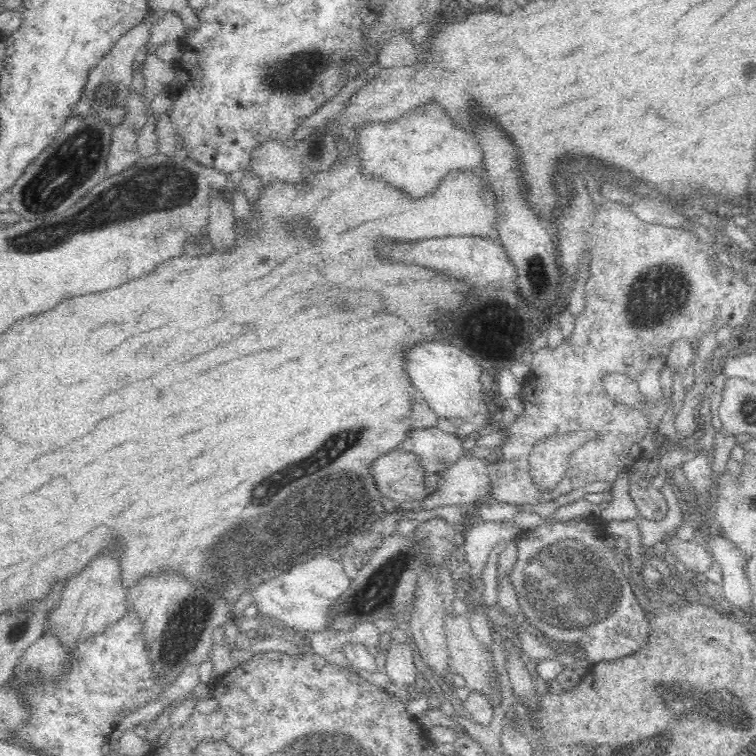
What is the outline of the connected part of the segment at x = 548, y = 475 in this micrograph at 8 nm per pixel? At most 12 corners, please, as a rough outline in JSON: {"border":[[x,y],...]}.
{"border":[[592,431],[554,434],[529,454],[531,482],[550,492]]}

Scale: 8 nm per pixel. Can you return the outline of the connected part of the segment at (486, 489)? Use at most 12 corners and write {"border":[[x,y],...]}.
{"border":[[460,457],[439,474],[423,508],[490,499],[487,464]]}

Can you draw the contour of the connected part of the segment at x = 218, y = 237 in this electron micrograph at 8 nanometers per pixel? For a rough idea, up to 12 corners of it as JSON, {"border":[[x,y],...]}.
{"border":[[211,192],[208,236],[216,250],[232,248],[234,210]]}

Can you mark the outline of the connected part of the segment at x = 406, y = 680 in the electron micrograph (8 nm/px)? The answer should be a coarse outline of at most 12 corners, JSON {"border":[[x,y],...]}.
{"border":[[390,642],[385,672],[392,685],[411,687],[419,666],[405,643]]}

